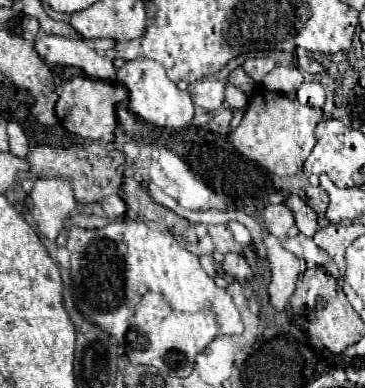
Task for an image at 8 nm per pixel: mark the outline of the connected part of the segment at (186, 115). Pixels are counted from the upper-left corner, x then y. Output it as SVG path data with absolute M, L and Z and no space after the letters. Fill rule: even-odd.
M143 58L143 60L131 60L125 62L117 70L117 80L123 82L123 86L129 90L129 110L141 116L143 120L167 128L167 130L183 130L189 126L189 122L195 116L195 104L187 90L179 90L175 82L171 82L163 70L163 66L155 60Z

